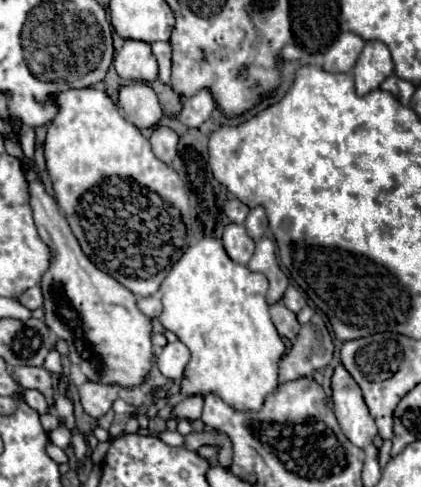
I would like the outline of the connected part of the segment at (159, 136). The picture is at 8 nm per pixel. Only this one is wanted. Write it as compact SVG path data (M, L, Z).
M158 125L156 129L152 129L150 135L150 145L154 155L164 161L164 163L172 163L172 159L176 157L176 145L178 145L178 135L166 127L166 125Z

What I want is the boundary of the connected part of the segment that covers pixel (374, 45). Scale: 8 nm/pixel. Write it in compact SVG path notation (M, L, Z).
M368 41L354 65L356 93L366 95L380 87L380 83L392 73L394 63L388 47L382 41Z

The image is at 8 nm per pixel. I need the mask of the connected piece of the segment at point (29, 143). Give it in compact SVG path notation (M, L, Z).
M28 127L22 134L21 137L21 147L23 150L23 154L28 159L34 158L35 152L35 145L36 145L36 133L35 129L32 127Z

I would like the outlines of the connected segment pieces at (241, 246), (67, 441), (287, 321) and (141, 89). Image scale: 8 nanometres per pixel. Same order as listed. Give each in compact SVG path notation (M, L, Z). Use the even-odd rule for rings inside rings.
M238 223L226 225L222 243L224 243L224 249L230 255L230 259L240 265L246 265L254 253L254 241L248 237L244 225L238 225Z
M64 419L60 421L60 425L56 429L48 431L48 439L50 439L50 443L54 443L60 449L66 449L66 447L72 445L72 431L68 429L68 425L66 425Z
M282 301L270 305L270 315L272 315L272 323L278 329L278 333L282 337L294 341L296 335L298 335L298 329L300 329L300 323L296 321L296 315Z
M132 81L120 87L118 105L124 117L140 129L152 129L162 119L162 109L156 93L142 81Z

